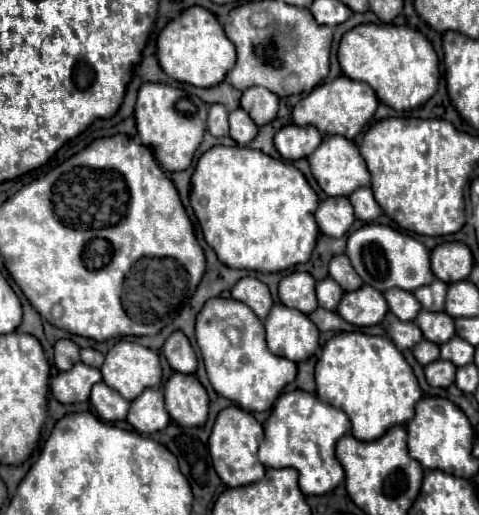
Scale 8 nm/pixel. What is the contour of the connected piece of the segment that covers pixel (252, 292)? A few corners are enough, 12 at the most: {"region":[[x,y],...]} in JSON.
{"region":[[240,278],[232,298],[248,304],[260,320],[274,304],[268,286]]}

